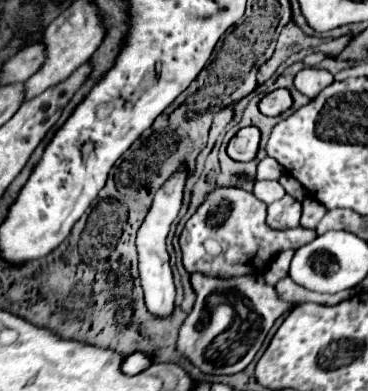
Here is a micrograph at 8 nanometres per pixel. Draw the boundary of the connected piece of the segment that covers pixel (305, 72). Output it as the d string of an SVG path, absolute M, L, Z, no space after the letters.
M303 68L295 76L295 88L309 98L315 98L331 82L333 82L333 76L321 68Z

